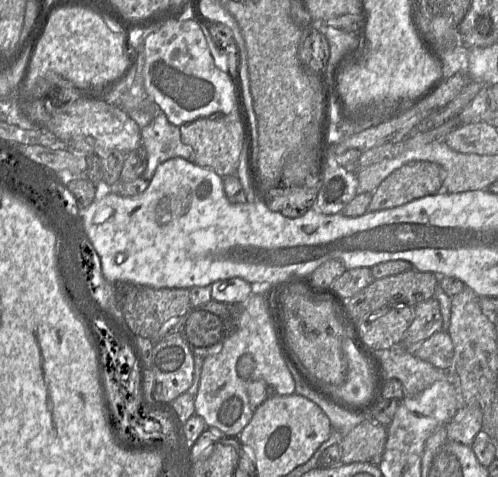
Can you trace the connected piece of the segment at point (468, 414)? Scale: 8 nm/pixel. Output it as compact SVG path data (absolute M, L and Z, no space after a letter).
M479 406L460 408L456 415L445 425L450 440L471 446L482 428L482 411Z

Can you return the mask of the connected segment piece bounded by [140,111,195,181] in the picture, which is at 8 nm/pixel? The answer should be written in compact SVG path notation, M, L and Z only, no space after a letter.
M161 111L140 133L147 154L147 165L141 176L145 180L150 181L158 165L171 158L181 157L195 163L195 153L182 142L179 127L171 124Z

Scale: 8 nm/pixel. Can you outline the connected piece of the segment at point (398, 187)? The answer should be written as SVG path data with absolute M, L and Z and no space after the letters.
M415 161L386 177L372 192L368 211L402 206L419 198L441 193L445 171L436 163Z

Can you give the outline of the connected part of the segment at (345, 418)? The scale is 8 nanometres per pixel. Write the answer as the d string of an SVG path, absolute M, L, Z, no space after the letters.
M290 368L290 371L295 380L295 394L302 395L316 403L329 417L333 429L339 431L343 436L365 420L362 416L349 413L328 402L323 397L310 390L292 368Z

